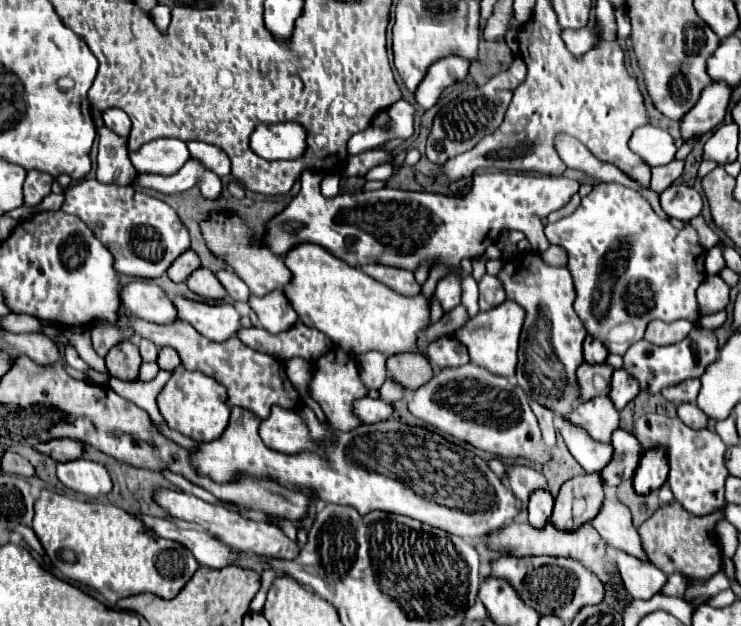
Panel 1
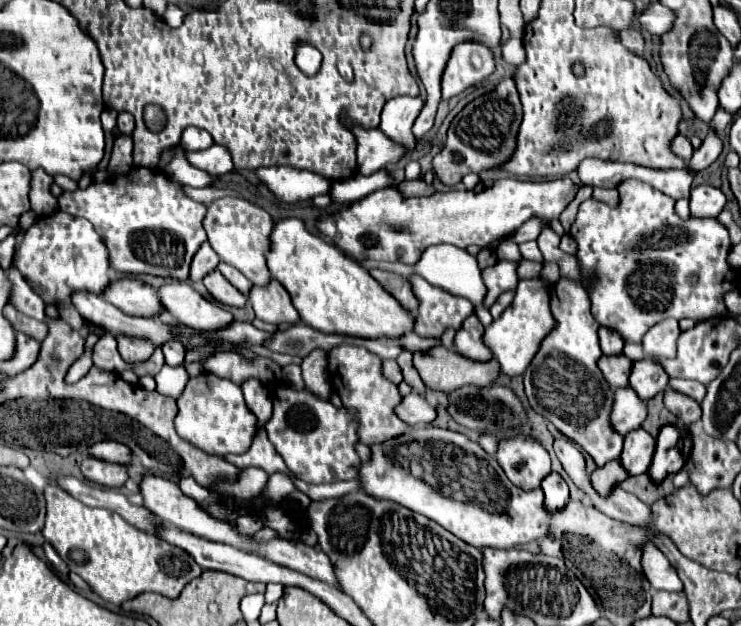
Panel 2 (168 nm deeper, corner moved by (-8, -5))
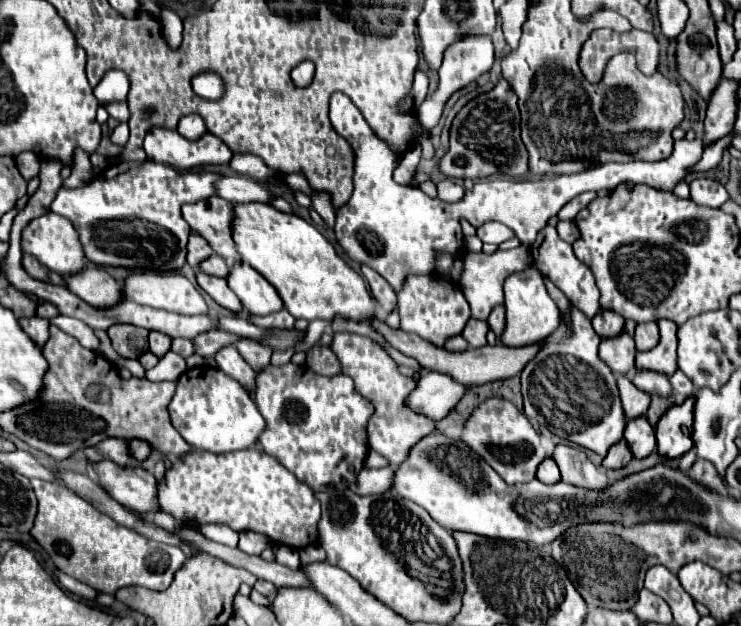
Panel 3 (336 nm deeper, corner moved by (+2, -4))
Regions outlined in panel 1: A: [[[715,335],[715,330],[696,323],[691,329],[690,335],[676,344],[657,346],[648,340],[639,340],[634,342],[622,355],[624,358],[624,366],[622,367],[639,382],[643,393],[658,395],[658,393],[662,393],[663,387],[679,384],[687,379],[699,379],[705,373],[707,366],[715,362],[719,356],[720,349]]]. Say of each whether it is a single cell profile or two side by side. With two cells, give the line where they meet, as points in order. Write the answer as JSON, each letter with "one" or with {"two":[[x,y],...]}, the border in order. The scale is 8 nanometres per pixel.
{"A":"one"}

